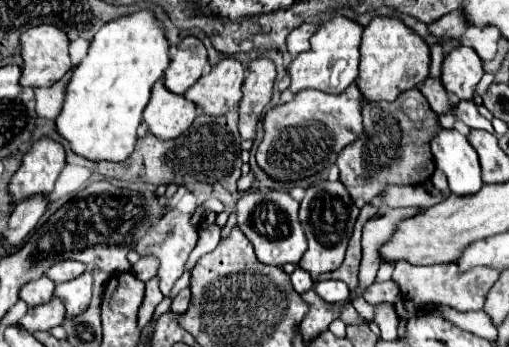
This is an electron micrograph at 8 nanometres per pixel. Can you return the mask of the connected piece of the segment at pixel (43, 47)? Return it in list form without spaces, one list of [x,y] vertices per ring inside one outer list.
[[[36,25],[22,33],[22,85],[26,87],[52,87],[56,81],[60,81],[66,71],[72,69],[70,55],[68,55],[68,37],[62,29],[54,25]]]

